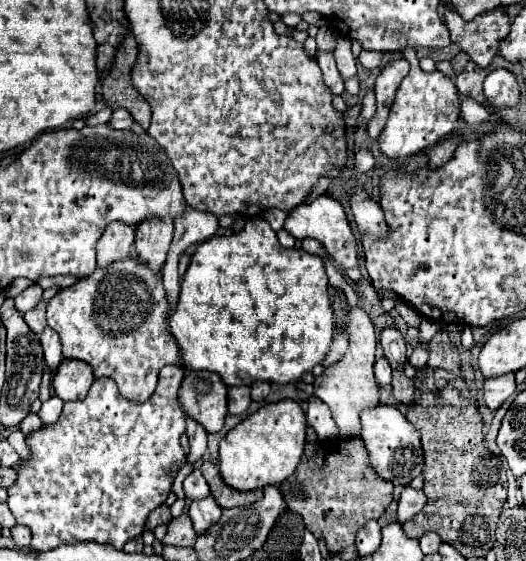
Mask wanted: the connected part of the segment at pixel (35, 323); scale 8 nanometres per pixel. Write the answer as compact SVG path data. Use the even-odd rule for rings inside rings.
M49 288L49 290L45 290L41 302L39 302L33 310L29 310L29 312L23 316L25 322L27 322L27 326L29 326L37 336L41 336L41 332L43 332L45 326L47 326L47 322L45 322L45 308L47 308L49 300L51 300L55 294L57 294L57 288Z

